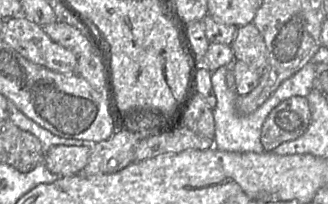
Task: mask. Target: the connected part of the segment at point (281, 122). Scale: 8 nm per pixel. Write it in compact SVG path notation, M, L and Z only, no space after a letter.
M292 96L277 105L265 119L261 129L264 150L272 151L284 142L302 136L311 121L309 103L304 96Z

